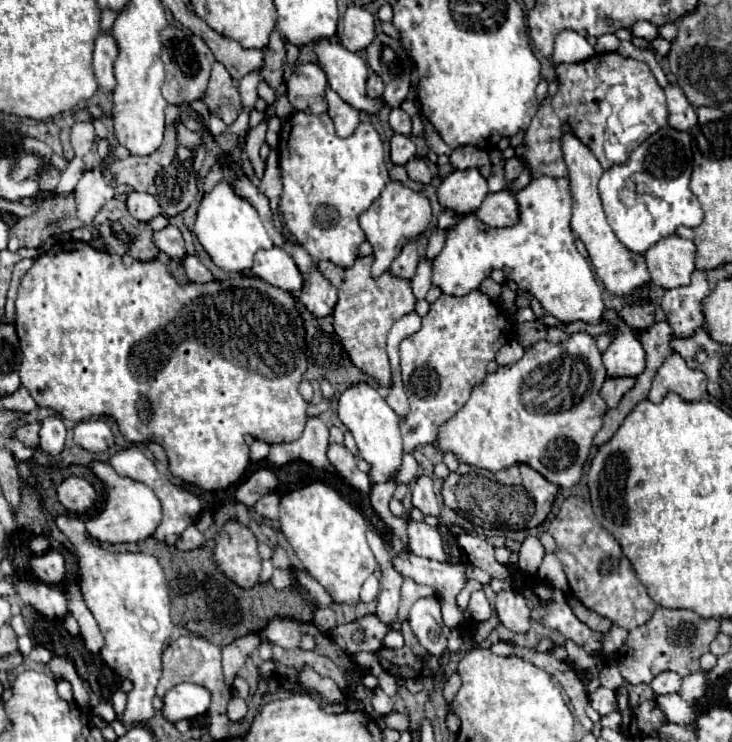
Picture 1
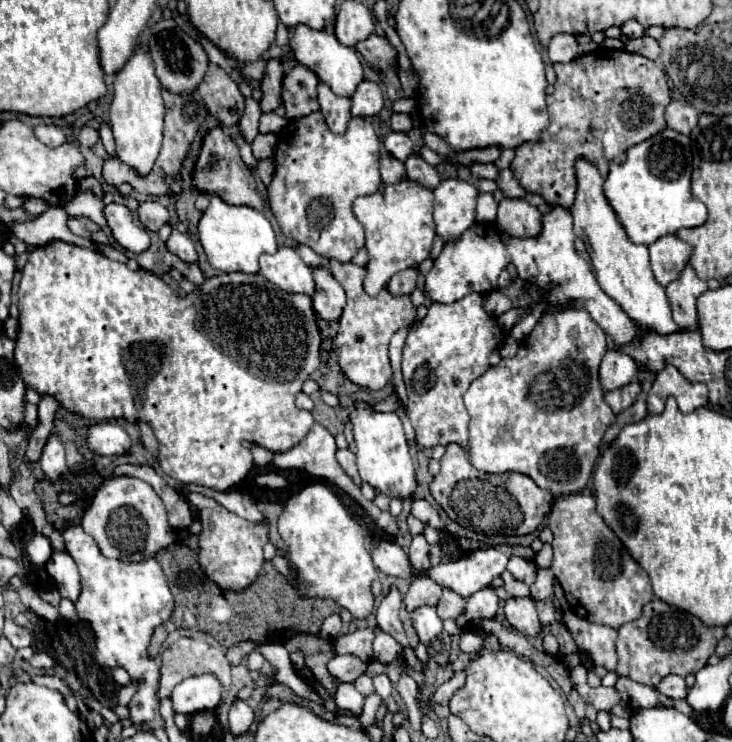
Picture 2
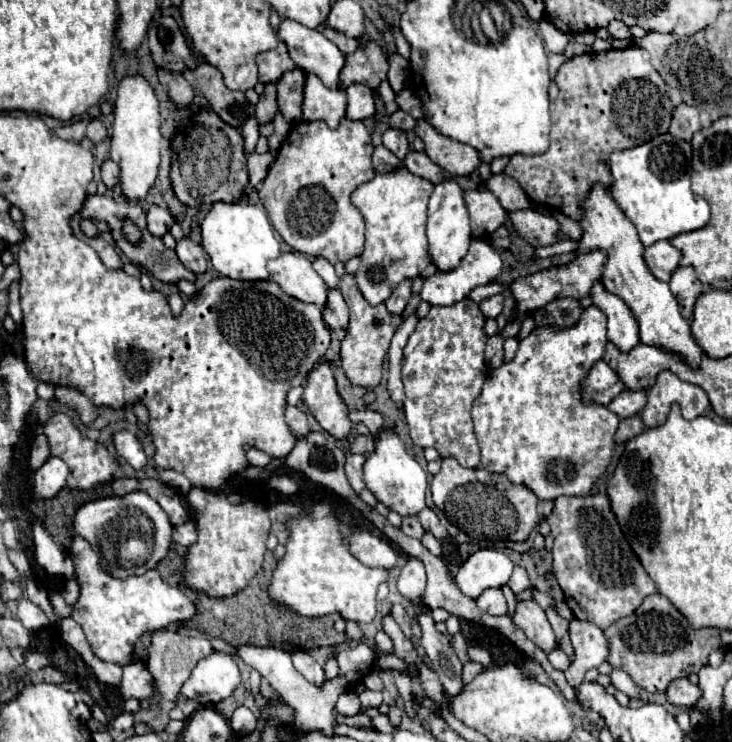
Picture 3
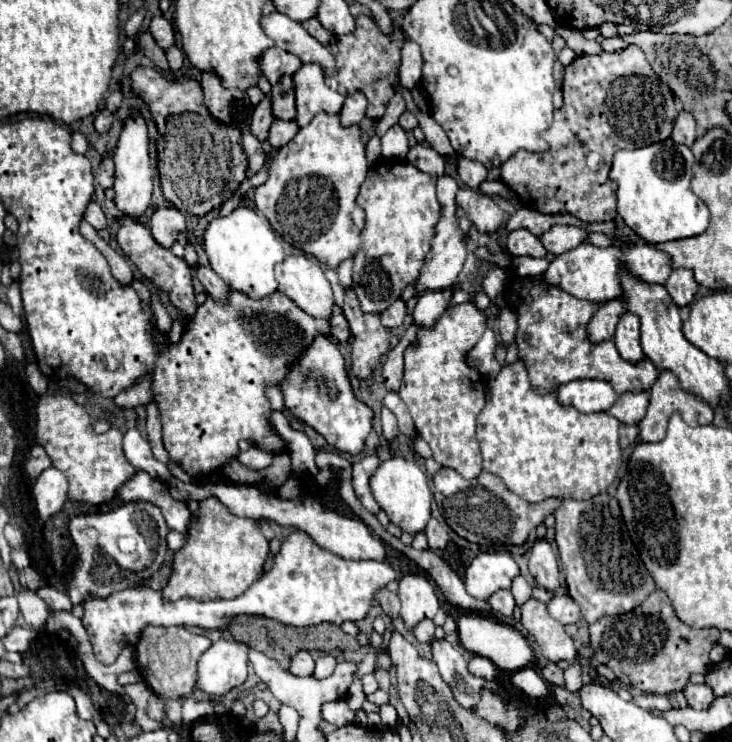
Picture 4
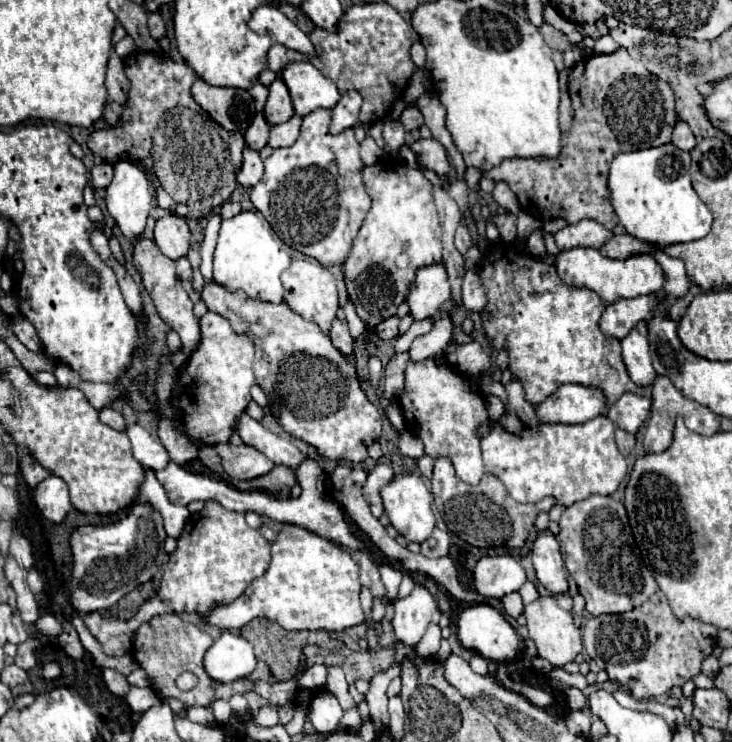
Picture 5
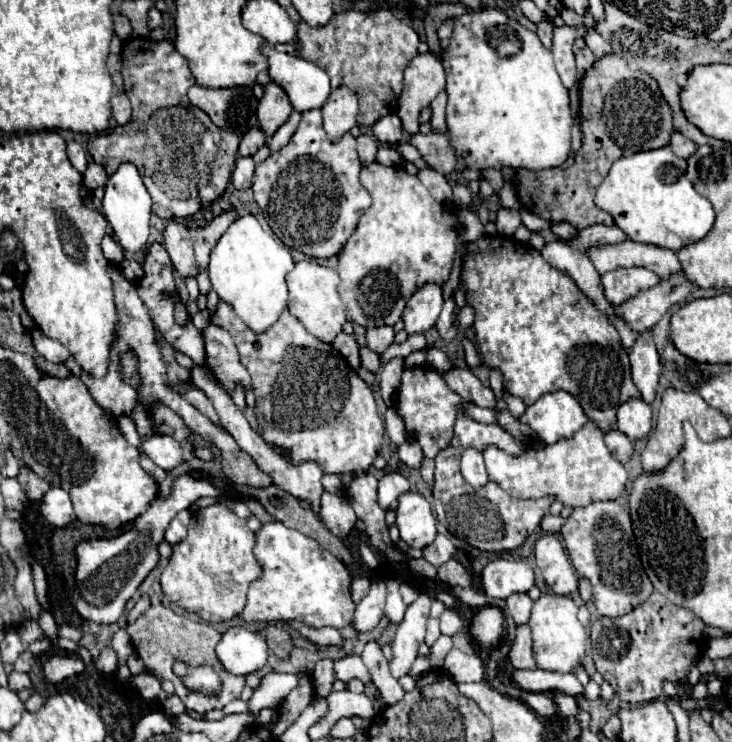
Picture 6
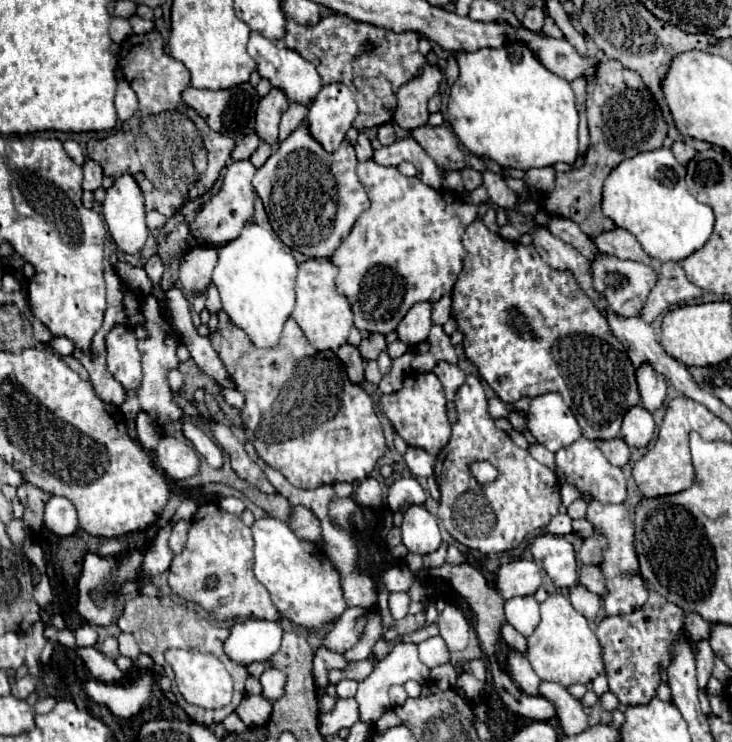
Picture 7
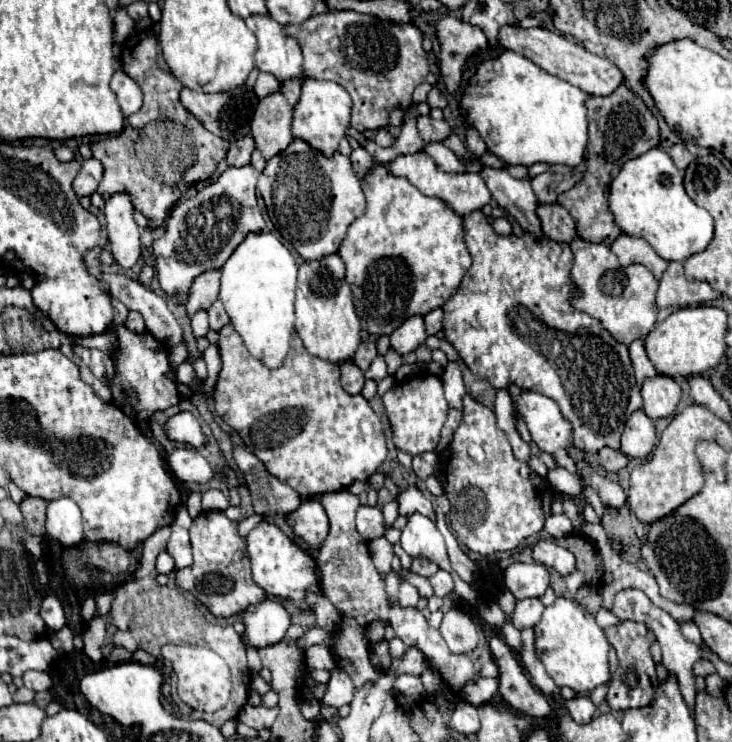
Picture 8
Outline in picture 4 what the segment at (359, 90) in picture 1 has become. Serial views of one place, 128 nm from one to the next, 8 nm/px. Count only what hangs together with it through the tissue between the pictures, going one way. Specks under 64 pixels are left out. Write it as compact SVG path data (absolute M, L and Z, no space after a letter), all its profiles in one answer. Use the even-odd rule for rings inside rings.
M272 12L270 16L262 18L262 28L278 48L296 54L304 64L320 64L326 76L334 74L334 56L326 46L322 46L314 36L310 36L300 22L294 22L280 12Z

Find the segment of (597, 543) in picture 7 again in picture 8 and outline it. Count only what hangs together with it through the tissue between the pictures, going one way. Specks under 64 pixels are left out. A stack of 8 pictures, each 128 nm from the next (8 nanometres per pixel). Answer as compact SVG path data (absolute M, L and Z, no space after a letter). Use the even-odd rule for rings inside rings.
M582 482L582 488L584 488L584 494L586 494L586 498L588 498L588 502L592 504L592 508L594 508L596 514L602 516L602 514L604 514L604 504L602 504L600 498L596 496L596 492L592 492L592 488L588 488L588 484L584 484L584 482Z

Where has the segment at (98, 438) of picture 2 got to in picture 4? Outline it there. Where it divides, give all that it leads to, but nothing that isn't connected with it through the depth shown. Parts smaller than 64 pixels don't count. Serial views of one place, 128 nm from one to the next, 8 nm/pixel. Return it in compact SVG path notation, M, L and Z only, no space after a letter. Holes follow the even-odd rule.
M132 428L124 434L124 454L128 458L128 462L136 468L136 470L144 470L148 472L152 478L156 480L172 480L172 474L170 470L166 468L166 464L158 462L154 456L152 456L152 450L150 450L150 444L146 438L142 438L142 434Z

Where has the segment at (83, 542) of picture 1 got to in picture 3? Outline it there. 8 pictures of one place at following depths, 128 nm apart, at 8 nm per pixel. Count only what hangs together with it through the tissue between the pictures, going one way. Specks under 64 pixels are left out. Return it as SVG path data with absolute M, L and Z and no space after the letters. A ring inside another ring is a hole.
M74 536L70 554L76 566L76 580L80 584L80 598L72 610L72 618L82 626L92 652L104 660L120 666L132 664L134 644L148 630L160 630L172 622L190 620L196 606L178 588L162 582L156 568L142 576L128 576L126 580L110 576L86 538Z

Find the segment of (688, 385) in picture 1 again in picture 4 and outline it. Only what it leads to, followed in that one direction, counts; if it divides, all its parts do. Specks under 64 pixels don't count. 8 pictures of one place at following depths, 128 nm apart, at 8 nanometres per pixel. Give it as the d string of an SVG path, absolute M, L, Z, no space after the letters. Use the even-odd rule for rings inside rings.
M662 370L658 380L656 380L656 384L650 390L648 412L638 424L640 438L644 442L660 442L666 436L666 424L668 424L668 418L672 416L672 412L680 412L688 420L688 424L692 424L692 426L696 426L696 424L710 424L712 422L712 408L710 408L710 404L702 402L696 394L690 394L690 392L682 390L680 388L680 380L678 380L676 374L672 374L670 370Z

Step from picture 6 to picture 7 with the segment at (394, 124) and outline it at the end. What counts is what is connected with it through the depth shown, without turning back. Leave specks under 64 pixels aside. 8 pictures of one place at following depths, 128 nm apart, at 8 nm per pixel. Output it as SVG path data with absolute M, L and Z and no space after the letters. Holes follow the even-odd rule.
M382 124L378 128L378 140L380 144L392 144L396 140L396 134L394 134L394 126L392 124Z

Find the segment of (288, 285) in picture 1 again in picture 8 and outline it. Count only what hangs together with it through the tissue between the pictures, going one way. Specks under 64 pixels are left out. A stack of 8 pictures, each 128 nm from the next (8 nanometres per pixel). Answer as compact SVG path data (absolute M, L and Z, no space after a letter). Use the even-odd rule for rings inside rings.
M338 254L326 256L316 262L304 262L298 268L298 288L296 288L296 332L310 354L344 362L354 356L360 344L360 320L354 312L352 292L344 280L344 262Z

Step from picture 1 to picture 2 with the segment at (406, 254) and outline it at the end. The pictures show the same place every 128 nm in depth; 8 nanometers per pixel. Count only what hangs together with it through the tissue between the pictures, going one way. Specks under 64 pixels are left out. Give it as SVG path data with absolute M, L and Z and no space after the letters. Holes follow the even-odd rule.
M406 268L406 270L400 270L396 272L390 282L388 282L388 290L394 294L394 296L400 296L400 294L410 294L416 286L416 276L418 276L418 270L416 268Z

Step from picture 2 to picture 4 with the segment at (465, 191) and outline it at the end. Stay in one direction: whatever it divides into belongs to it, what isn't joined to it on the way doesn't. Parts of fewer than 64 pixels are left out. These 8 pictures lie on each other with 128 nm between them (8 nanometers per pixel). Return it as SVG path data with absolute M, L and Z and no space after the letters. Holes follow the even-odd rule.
M440 176L436 180L436 196L440 202L440 218L436 224L436 234L432 238L432 248L426 256L424 268L416 280L416 290L418 296L420 292L424 292L424 288L448 288L456 282L458 272L462 270L462 264L466 260L466 234L462 232L462 228L458 226L458 218L456 218L456 192L458 192L458 184L454 178L450 176Z

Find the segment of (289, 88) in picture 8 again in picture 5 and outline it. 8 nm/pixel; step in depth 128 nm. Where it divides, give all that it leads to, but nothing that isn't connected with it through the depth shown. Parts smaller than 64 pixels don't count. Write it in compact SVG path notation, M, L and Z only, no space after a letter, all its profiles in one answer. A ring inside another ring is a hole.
M292 116L288 122L282 124L274 124L270 128L270 146L272 148L282 148L282 146L292 146L300 134L300 124L302 118L300 116Z

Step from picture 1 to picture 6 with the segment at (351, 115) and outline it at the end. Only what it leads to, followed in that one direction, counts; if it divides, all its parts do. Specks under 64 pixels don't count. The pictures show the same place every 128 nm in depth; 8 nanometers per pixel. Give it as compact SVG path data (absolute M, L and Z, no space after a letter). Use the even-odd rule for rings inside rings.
M264 46L262 50L268 56L268 72L276 84L280 84L298 112L306 112L312 108L322 108L332 92L328 74L298 56L278 52L272 46Z

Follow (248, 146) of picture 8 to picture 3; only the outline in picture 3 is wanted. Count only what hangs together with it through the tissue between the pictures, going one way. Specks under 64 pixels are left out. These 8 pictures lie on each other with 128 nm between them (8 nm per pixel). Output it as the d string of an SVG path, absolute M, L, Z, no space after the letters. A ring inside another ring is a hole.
M270 82L266 84L264 92L260 94L260 102L256 104L256 118L260 124L272 122L272 118L278 112L278 104L276 104L276 84Z

